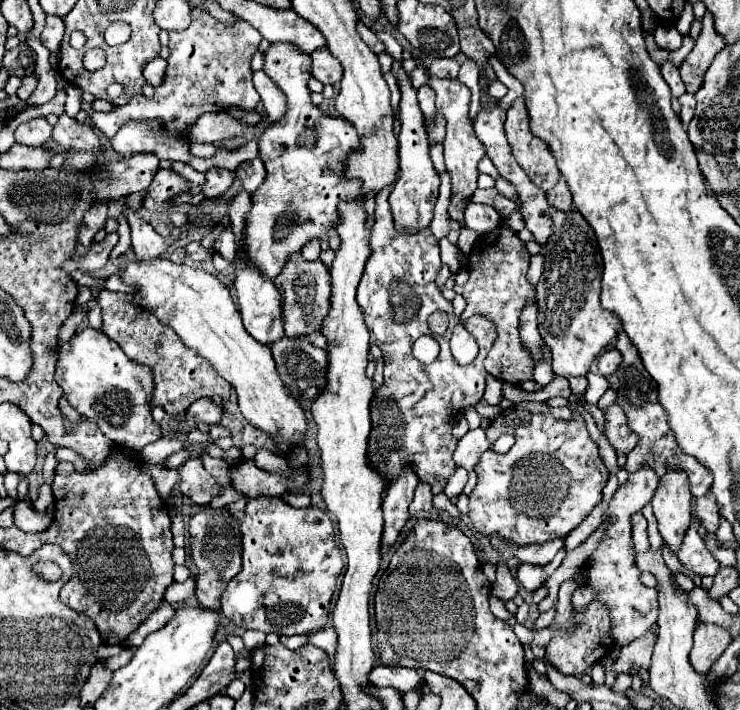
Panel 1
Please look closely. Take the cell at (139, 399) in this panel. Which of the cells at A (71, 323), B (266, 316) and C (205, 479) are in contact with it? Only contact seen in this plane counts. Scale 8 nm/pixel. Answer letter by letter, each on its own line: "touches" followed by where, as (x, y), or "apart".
A: touches (73, 336)
B: apart
C: apart

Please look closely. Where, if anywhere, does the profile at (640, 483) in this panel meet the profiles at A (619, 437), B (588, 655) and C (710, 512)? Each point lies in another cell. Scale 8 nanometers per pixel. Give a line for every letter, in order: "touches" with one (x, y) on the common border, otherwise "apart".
A: apart
B: touches (609, 620)
C: apart

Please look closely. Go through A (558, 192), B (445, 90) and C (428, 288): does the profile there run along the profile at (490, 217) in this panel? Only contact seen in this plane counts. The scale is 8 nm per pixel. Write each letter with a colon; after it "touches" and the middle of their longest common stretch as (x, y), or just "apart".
A: apart
B: touches (463, 214)
C: apart

